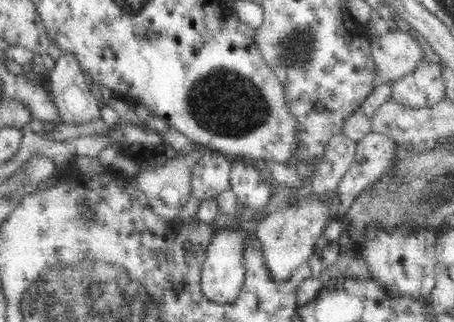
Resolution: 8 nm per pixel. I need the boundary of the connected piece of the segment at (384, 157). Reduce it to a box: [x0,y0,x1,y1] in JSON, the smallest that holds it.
[332,131,397,217]

